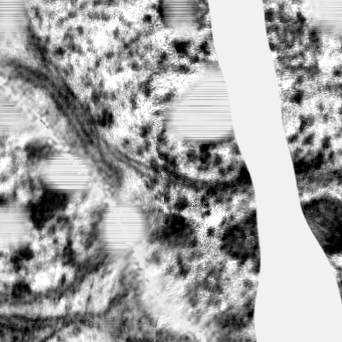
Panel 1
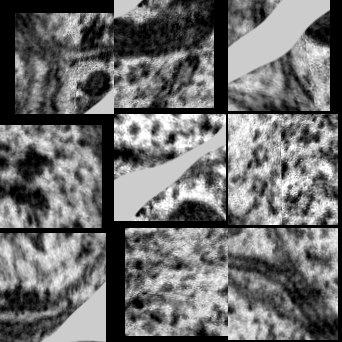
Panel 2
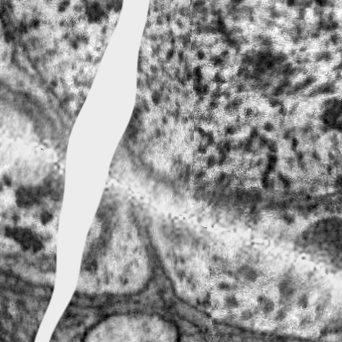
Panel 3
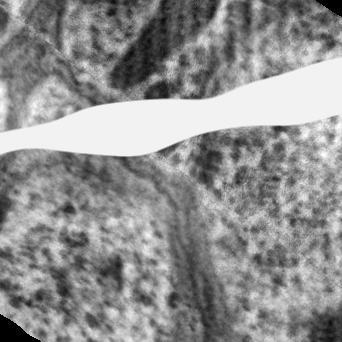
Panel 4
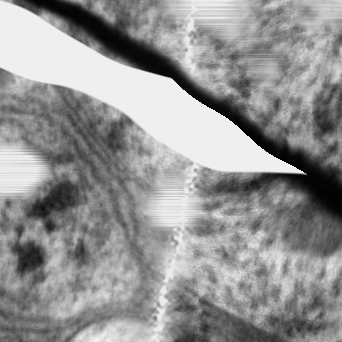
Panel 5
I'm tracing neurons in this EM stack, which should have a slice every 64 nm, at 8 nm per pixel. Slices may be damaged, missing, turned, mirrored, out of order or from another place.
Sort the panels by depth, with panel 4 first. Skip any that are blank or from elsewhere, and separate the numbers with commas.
4, 2, 1, 5, 3

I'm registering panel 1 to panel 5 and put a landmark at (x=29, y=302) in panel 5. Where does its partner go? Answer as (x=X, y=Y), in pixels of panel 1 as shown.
(x=24, y=291)

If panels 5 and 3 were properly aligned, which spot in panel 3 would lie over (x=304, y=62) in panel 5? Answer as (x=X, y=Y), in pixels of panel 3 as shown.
(x=308, y=80)

